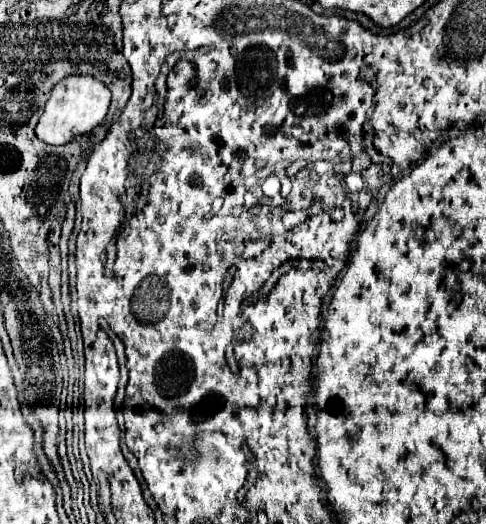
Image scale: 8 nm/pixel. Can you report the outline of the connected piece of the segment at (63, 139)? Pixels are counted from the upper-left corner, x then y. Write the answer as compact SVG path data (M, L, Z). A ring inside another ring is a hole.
M68 76L66 80L58 82L52 90L52 98L46 102L46 110L36 126L36 136L50 146L64 146L68 142L72 142L78 136L84 136L88 132L92 132L96 126L100 126L110 110L110 102L112 102L112 92L110 88L92 78L92 76Z

